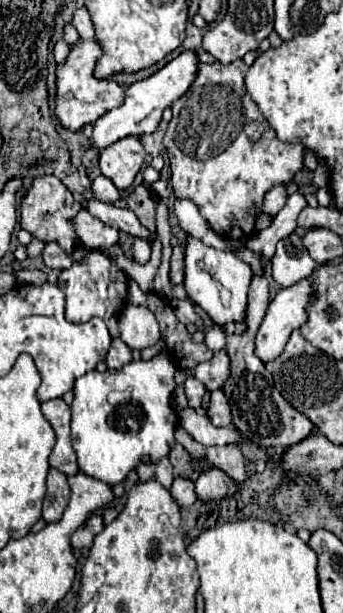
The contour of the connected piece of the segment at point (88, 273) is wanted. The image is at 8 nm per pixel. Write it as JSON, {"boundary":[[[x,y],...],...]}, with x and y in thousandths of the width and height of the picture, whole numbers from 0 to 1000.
{"boundary":[[[259,408],[236,427],[219,427],[207,437],[172,447],[172,470],[190,476],[195,499],[190,519],[213,529],[254,525],[271,515],[318,519],[341,515],[370,493],[370,447],[341,437],[341,431],[294,408]]]}

